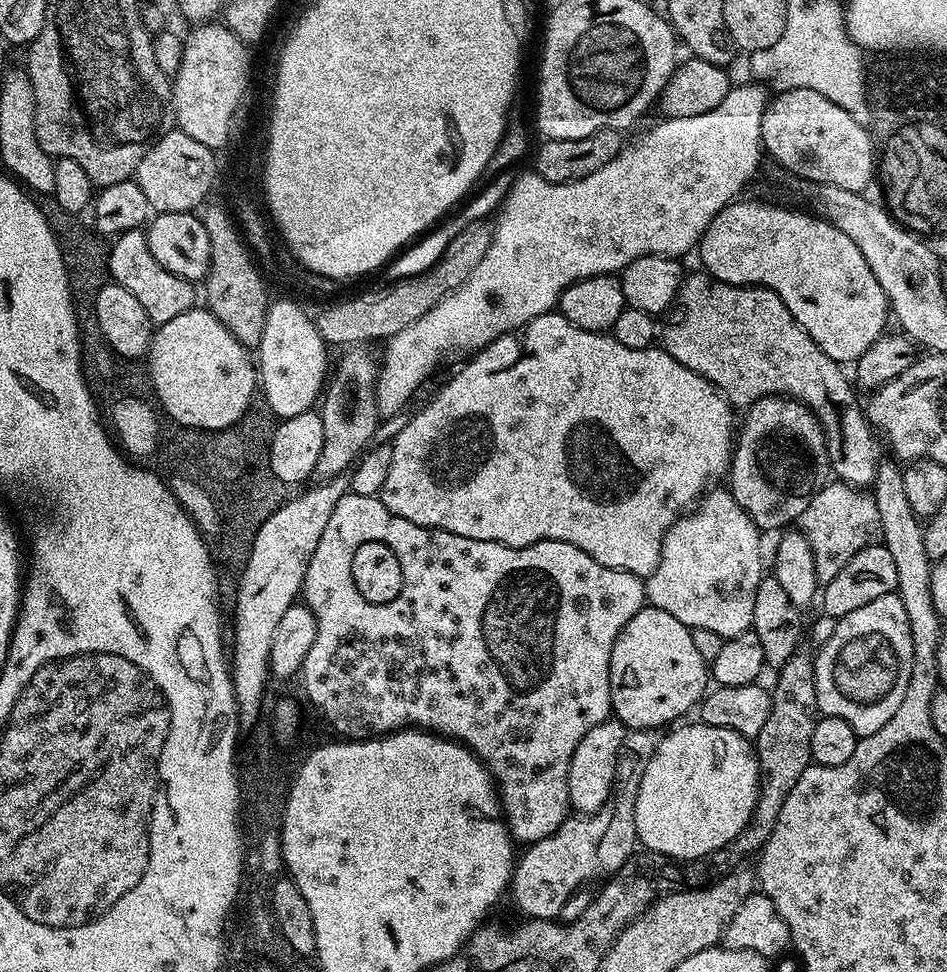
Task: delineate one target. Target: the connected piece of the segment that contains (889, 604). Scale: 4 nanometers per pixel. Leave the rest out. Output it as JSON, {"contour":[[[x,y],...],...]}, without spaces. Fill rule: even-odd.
{"contour":[[[896,592],[874,598],[874,602],[839,617],[834,634],[814,656],[821,713],[850,722],[857,737],[882,730],[902,703],[906,686],[910,686],[913,658],[910,618],[906,618],[906,606],[902,606]]]}

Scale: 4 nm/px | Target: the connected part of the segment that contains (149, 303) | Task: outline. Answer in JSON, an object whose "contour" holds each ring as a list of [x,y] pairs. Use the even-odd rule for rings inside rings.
{"contour":[[[135,228],[129,232],[122,232],[111,241],[108,248],[108,275],[111,283],[126,286],[142,310],[146,310],[153,325],[159,326],[170,322],[170,318],[178,318],[178,314],[186,314],[197,303],[198,292],[191,283],[183,280],[178,274],[170,274],[166,266],[161,266],[154,254],[150,254],[150,242],[141,229]],[[197,296],[197,300],[196,300]]]}

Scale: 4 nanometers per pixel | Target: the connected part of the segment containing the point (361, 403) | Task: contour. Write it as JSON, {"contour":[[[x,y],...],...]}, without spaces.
{"contour":[[[352,346],[337,364],[335,361],[334,371],[327,381],[322,393],[322,403],[318,408],[322,418],[324,445],[315,471],[317,477],[345,475],[373,443],[372,435],[377,435],[376,379],[380,377],[380,369],[377,353],[375,356],[372,350],[368,346]]]}

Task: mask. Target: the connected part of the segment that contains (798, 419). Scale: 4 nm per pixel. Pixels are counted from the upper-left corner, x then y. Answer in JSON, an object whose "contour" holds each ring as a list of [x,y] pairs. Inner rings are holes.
{"contour":[[[764,396],[750,405],[743,416],[744,425],[741,428],[739,425],[732,449],[732,463],[726,473],[727,487],[734,502],[746,510],[757,528],[787,529],[799,521],[802,510],[810,506],[810,498],[814,498],[814,494],[818,494],[818,490],[829,483],[828,439],[824,437],[816,415],[803,402],[793,400],[790,396]]]}

